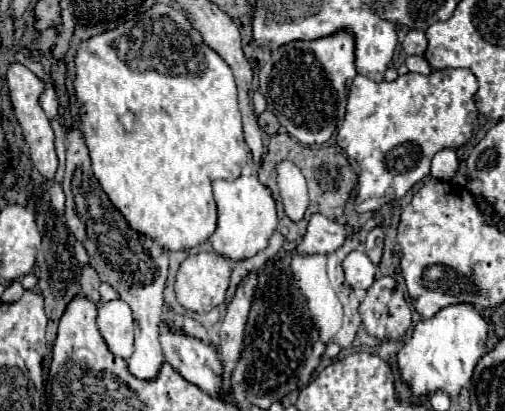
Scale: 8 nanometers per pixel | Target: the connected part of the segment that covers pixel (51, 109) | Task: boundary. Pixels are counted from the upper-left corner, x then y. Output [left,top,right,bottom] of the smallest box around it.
[39,87,59,120]

